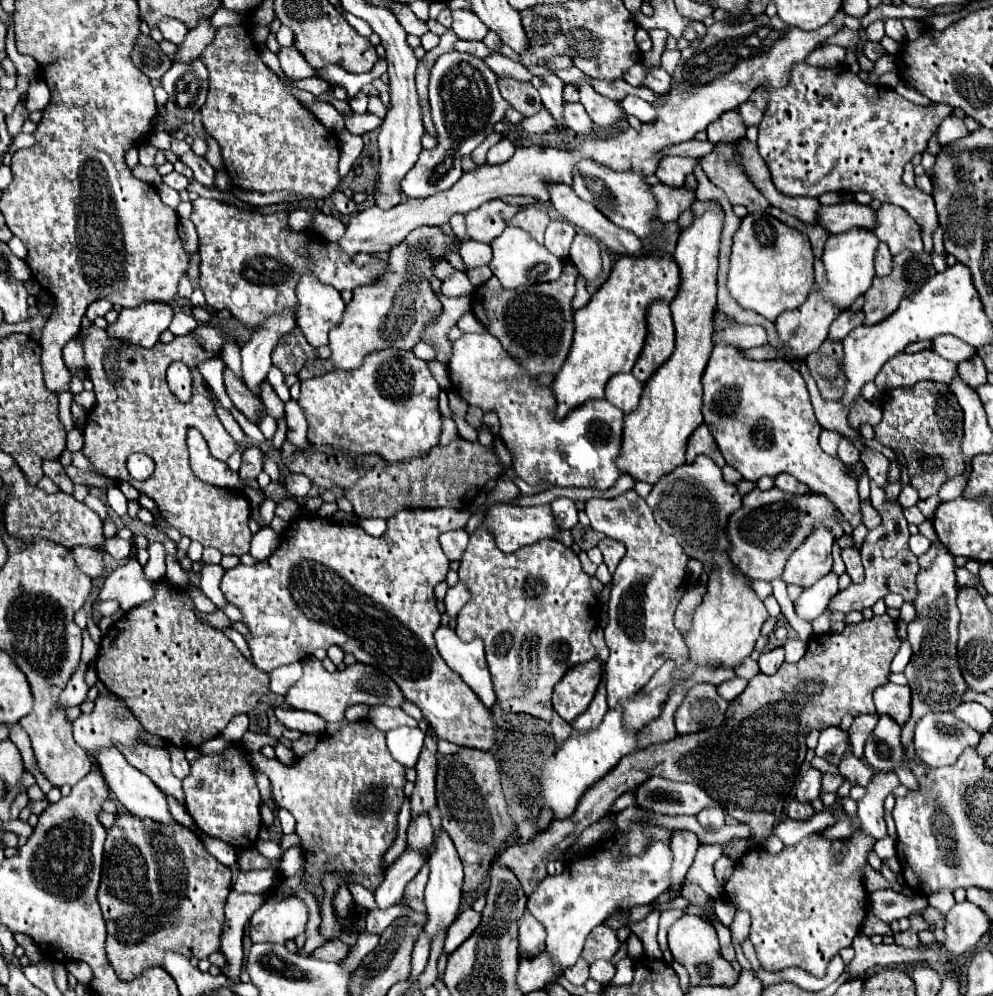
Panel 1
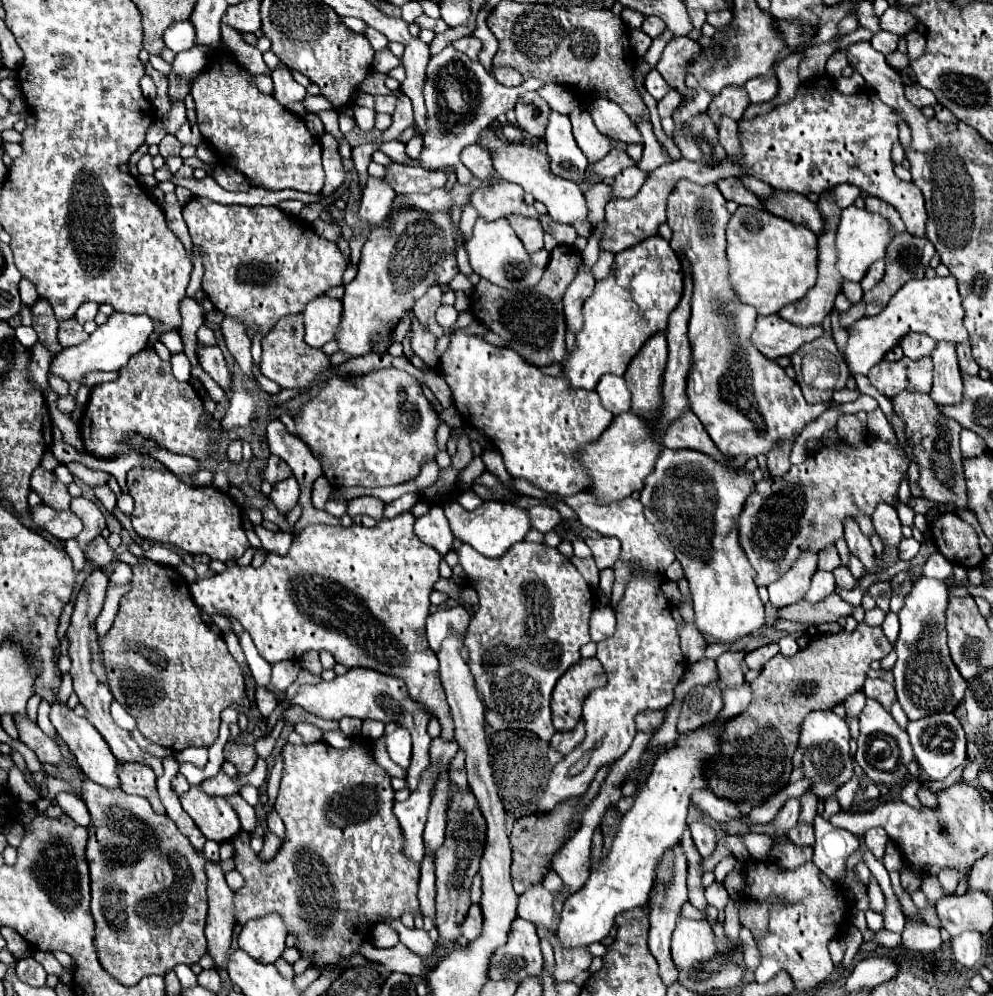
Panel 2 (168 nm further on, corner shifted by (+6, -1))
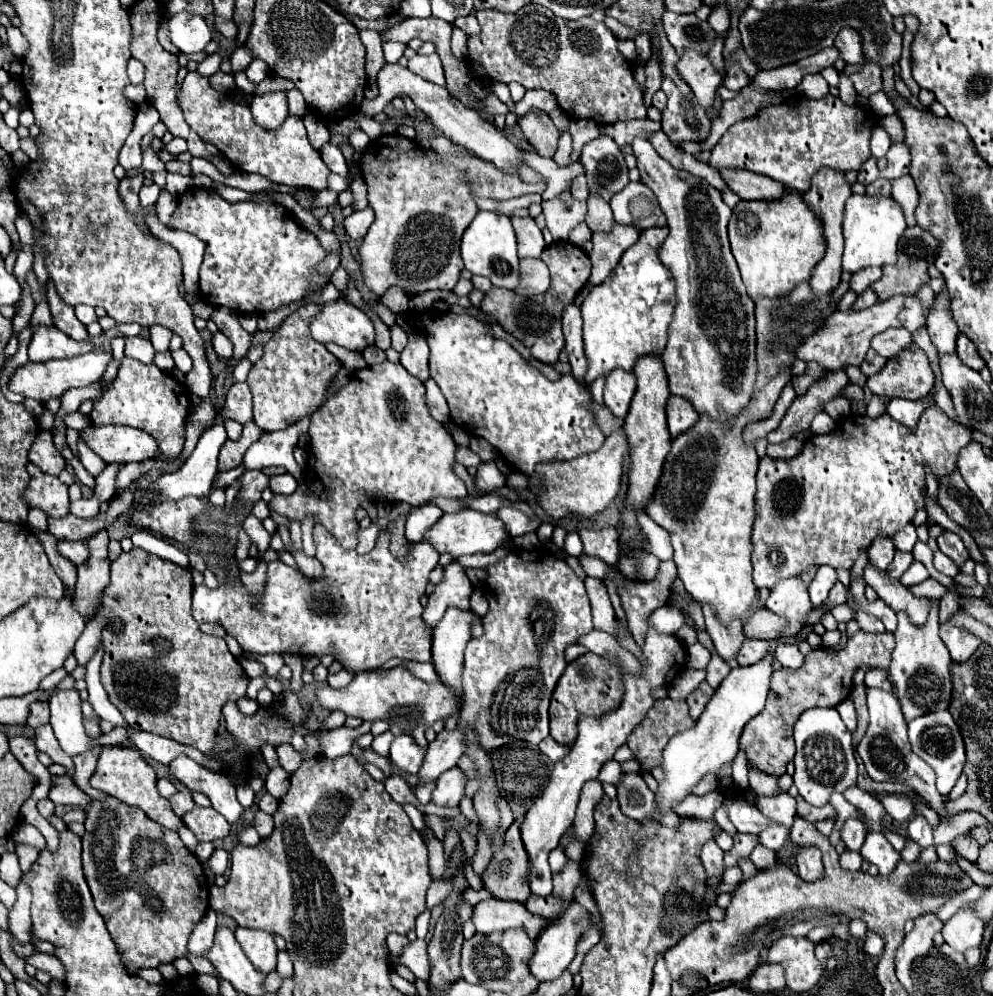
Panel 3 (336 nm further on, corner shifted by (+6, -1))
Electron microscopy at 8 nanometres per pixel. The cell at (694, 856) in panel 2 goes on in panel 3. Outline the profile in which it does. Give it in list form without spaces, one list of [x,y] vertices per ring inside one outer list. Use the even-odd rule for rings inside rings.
[[[622,773],[618,783],[618,803],[624,815],[630,819],[658,819],[666,827],[676,827],[678,815],[674,811],[660,811],[656,805],[656,795],[648,789],[640,773]]]

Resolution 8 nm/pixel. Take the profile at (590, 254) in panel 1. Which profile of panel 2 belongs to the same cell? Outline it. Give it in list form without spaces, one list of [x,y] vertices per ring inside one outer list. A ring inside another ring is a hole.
[[[582,263],[578,269],[578,275],[574,277],[574,281],[570,283],[570,287],[566,289],[566,295],[564,295],[566,321],[574,333],[578,333],[578,329],[582,327],[580,309],[582,309],[582,303],[592,295],[594,285],[596,285],[596,279],[592,275],[592,269],[586,263]]]

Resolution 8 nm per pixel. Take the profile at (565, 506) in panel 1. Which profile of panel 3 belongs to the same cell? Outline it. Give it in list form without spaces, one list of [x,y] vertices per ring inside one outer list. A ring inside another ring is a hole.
[[[500,507],[496,511],[496,517],[504,523],[504,529],[506,533],[514,539],[518,535],[524,535],[524,533],[530,533],[530,531],[536,531],[540,521],[538,519],[530,519],[526,517],[524,513],[520,513],[518,509],[514,507]]]

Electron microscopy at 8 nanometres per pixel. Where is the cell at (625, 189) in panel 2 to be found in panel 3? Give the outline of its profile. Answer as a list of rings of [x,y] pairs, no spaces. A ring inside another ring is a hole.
[[[588,197],[588,213],[584,221],[592,229],[592,233],[608,233],[614,227],[612,209],[600,197]]]

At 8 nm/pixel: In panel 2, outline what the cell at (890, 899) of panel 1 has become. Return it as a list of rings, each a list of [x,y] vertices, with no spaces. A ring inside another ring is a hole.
[[[872,876],[870,879],[870,885],[868,885],[868,901],[870,901],[870,909],[876,911],[876,913],[882,913],[884,907],[886,907],[886,897],[880,889],[880,885],[876,883],[876,879]]]

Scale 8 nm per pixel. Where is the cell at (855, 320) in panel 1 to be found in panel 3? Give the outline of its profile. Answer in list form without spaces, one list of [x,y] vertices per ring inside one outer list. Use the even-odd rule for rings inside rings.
[[[868,287],[864,293],[860,293],[860,295],[858,295],[858,299],[856,299],[856,303],[854,303],[854,309],[864,309],[864,307],[870,307],[870,305],[874,305],[876,301],[878,301],[876,291],[874,291],[872,287]]]

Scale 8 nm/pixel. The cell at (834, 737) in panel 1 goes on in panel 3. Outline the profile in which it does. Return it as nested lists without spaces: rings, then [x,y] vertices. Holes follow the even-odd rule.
[[[814,707],[802,713],[802,717],[794,725],[796,739],[796,757],[794,757],[794,785],[798,787],[800,797],[814,805],[824,807],[832,793],[842,793],[848,787],[856,785],[856,759],[852,751],[852,733],[846,729],[834,707],[822,709]]]

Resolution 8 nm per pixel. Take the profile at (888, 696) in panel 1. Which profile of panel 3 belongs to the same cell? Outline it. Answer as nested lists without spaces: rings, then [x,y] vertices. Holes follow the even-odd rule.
[[[868,669],[866,677],[864,677],[864,683],[868,687],[880,687],[884,691],[892,689],[892,683],[888,681],[888,673],[884,669]]]

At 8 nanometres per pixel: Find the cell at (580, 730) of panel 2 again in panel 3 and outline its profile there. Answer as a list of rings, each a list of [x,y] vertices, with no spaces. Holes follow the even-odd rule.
[[[546,737],[538,747],[540,747],[540,751],[542,751],[544,755],[548,755],[552,761],[560,761],[560,759],[570,751],[570,747],[558,745],[552,737]]]

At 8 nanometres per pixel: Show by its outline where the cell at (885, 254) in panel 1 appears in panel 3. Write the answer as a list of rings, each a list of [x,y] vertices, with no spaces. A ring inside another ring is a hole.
[[[866,267],[860,269],[856,273],[852,273],[850,279],[850,289],[856,293],[862,293],[866,287],[870,287],[874,281],[878,281],[882,277],[882,269],[880,267]]]

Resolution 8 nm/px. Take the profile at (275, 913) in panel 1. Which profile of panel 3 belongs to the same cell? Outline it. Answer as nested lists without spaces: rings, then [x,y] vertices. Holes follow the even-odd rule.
[[[238,927],[236,929],[236,939],[242,947],[242,951],[246,953],[246,957],[250,959],[250,963],[264,975],[268,975],[270,971],[276,969],[276,945],[274,945],[274,937],[266,931],[260,929],[246,929],[246,927]]]

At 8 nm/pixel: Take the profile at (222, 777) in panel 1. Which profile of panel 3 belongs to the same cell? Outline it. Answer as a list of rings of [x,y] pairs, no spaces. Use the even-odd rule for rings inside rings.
[[[194,807],[190,813],[186,813],[186,817],[182,817],[182,821],[198,841],[216,841],[230,833],[230,823],[212,807]]]

